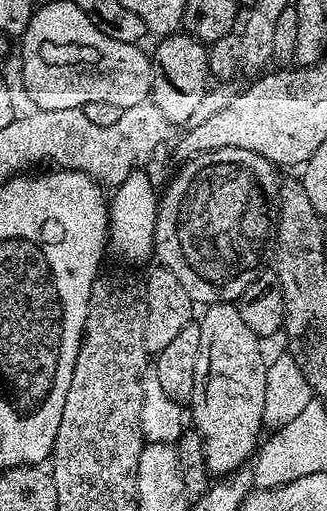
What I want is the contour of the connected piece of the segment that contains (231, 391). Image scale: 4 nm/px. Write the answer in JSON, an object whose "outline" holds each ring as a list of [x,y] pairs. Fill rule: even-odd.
{"outline":[[[236,303],[210,304],[202,312],[205,313],[199,316],[199,358],[195,362],[191,424],[205,443],[206,469],[214,477],[224,478],[246,467],[259,447],[261,424],[263,428],[267,416],[267,358],[261,353],[262,341],[243,322]]]}

